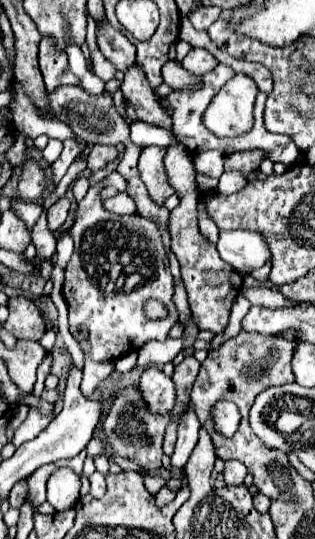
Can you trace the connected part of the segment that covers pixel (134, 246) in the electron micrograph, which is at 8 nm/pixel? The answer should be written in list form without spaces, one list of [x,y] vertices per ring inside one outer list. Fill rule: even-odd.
[[[118,172],[96,182],[88,190],[88,194],[80,200],[80,206],[76,208],[74,224],[66,232],[74,240],[74,254],[64,270],[64,298],[68,304],[68,312],[70,312],[70,332],[72,332],[72,336],[78,338],[80,326],[88,328],[86,340],[90,344],[90,358],[96,362],[118,360],[130,352],[140,350],[150,340],[166,340],[170,328],[178,322],[178,314],[176,314],[176,308],[172,302],[174,278],[170,274],[170,262],[162,248],[162,238],[160,238],[156,226],[150,224],[148,220],[140,218],[138,214],[116,216],[116,214],[108,212],[102,204],[98,188],[114,186],[116,182],[120,182],[120,187],[116,188],[120,192],[125,192],[126,180]],[[146,300],[162,302],[168,310],[168,316],[164,320],[150,320],[144,312]]]

